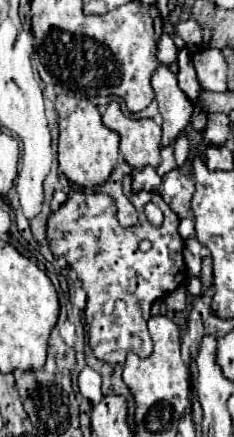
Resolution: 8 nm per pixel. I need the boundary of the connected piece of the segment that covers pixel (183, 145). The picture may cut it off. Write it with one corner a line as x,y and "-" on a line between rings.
181,134
175,144
173,144
173,152
175,152
175,162
177,162
177,168
181,168
189,156
189,136
187,134

